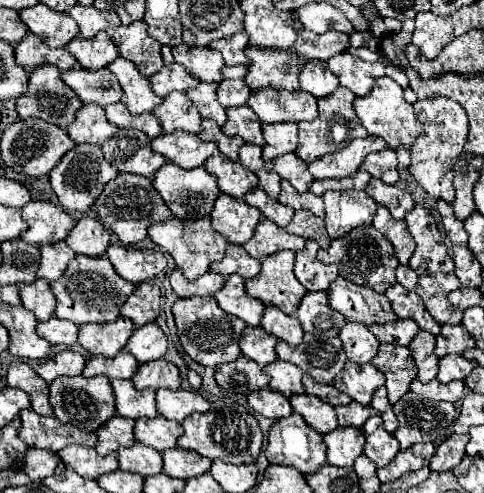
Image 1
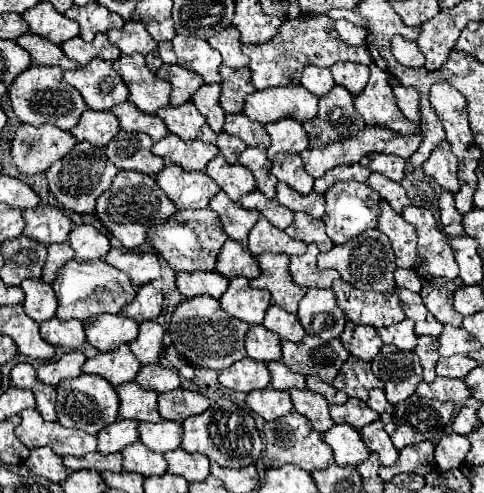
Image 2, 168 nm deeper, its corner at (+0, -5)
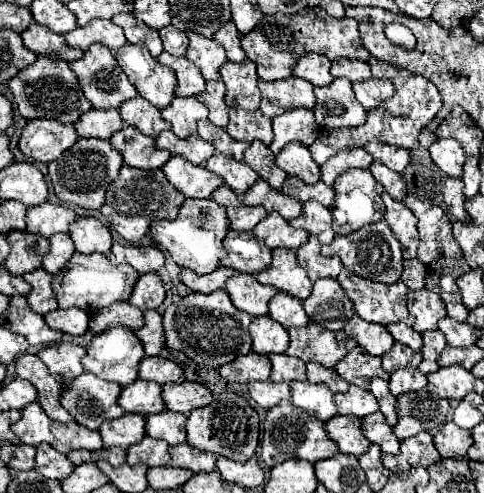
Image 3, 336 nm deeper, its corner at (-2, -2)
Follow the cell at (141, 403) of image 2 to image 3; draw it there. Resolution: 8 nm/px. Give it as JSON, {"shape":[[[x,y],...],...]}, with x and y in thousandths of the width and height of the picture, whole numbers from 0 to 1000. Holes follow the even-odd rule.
{"shape":[[[279,771],[275,779],[250,791],[246,824],[258,836],[283,836],[295,844],[329,840],[341,832],[341,819],[333,807],[333,783],[304,771]]]}

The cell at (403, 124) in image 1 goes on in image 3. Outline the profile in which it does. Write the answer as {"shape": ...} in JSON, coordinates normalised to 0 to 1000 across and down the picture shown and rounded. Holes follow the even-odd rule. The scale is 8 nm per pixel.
{"shape":[[[767,158],[754,166],[733,166],[729,187],[754,223],[775,223],[787,207],[804,203],[816,191],[816,178],[800,162]]]}

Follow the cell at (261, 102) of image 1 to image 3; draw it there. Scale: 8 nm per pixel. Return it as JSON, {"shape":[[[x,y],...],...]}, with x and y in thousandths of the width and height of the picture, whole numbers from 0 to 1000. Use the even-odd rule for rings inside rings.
{"shape":[[[601,154],[581,166],[535,162],[535,183],[539,183],[535,227],[548,239],[564,239],[610,219],[634,219],[634,223],[651,219],[647,174],[634,170],[634,162],[622,162],[614,154]]]}

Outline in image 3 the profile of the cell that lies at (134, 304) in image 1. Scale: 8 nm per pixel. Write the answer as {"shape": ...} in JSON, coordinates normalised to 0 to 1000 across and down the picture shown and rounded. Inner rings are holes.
{"shape":[[[324,556],[287,560],[287,568],[275,580],[275,592],[267,600],[267,613],[295,633],[312,629],[312,625],[329,625],[337,617],[337,609],[341,609],[341,588],[337,588],[337,572]]]}

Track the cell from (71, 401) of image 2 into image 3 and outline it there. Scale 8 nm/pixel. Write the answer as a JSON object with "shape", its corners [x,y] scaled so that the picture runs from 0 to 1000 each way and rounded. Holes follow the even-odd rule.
{"shape":[[[171,755],[147,775],[143,791],[130,795],[126,824],[155,848],[159,860],[200,872],[213,852],[258,840],[242,819],[246,795],[246,779],[213,775],[200,763]]]}

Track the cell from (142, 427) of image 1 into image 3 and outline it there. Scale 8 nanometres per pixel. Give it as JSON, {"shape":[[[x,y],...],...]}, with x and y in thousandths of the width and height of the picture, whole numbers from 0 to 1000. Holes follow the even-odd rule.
{"shape":[[[333,836],[333,840],[312,840],[304,844],[304,860],[300,860],[300,876],[312,888],[333,888],[341,897],[349,897],[353,905],[362,901],[378,901],[382,897],[382,860],[386,844],[378,840],[362,840],[362,836]]]}

